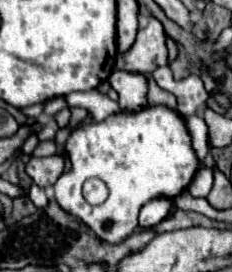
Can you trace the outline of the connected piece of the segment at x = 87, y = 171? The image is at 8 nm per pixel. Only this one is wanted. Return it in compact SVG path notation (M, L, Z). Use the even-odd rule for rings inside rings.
M147 105L143 107L141 111L119 111L115 115L109 115L107 119L95 123L83 123L81 127L77 127L69 139L67 139L67 153L69 153L69 159L71 159L71 171L63 173L57 181L55 181L55 201L59 203L59 207L63 211L67 211L69 215L85 221L85 225L89 229L93 229L93 233L97 233L97 237L101 237L103 241L107 243L123 243L129 235L135 233L137 229L137 217L139 217L139 211L141 207L151 201L151 199L175 199L177 195L181 195L191 179L195 177L197 169L199 169L199 157L191 145L191 135L187 131L187 125L185 125L185 119L175 111L175 109L169 109L169 107L163 107L163 105ZM91 177L99 177L107 189L109 189L109 197L105 203L93 207L85 201L81 189L83 189L83 183ZM111 221L113 225L109 229L105 229L105 223Z

